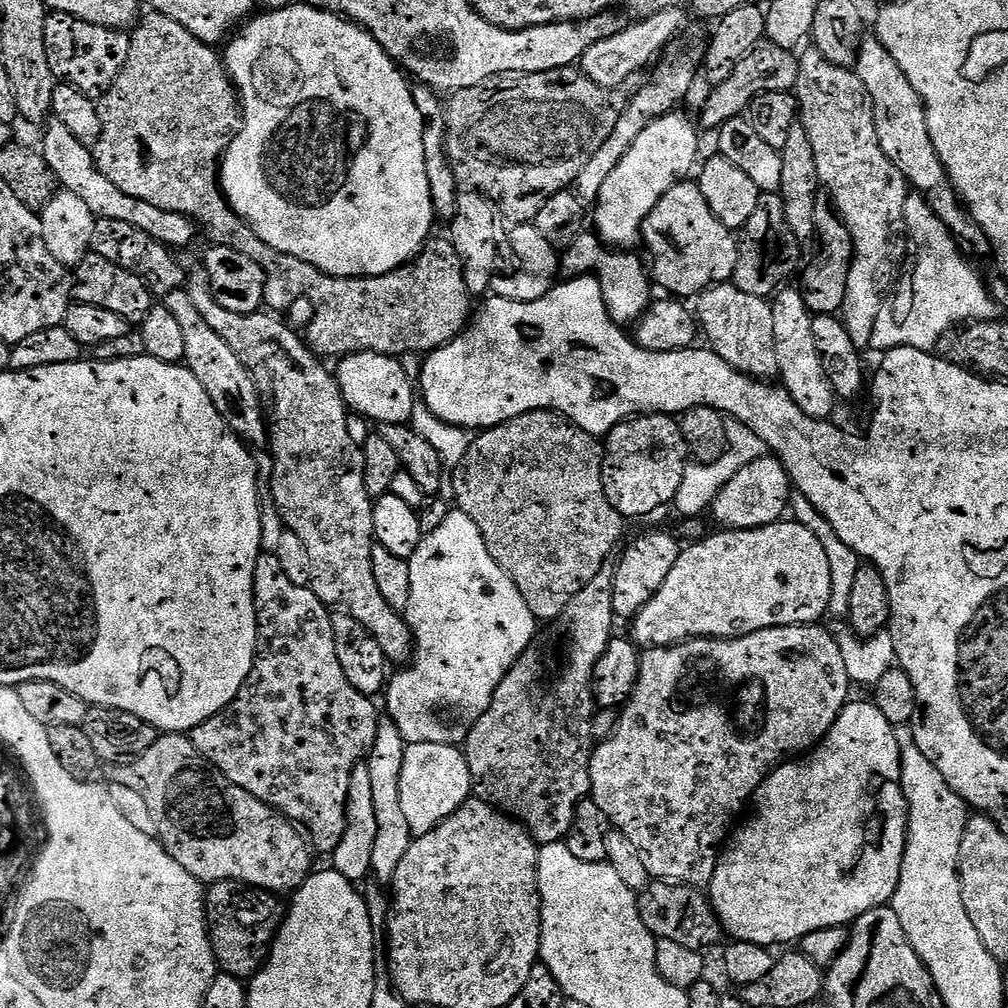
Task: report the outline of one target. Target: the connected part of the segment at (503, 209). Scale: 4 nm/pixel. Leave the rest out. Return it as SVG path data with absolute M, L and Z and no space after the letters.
M576 66L545 72L503 72L478 82L478 86L452 92L446 100L444 145L456 181L487 197L505 221L512 220L513 225L533 223L549 196L571 189L576 173L614 134L626 103L622 93L620 88L600 86Z

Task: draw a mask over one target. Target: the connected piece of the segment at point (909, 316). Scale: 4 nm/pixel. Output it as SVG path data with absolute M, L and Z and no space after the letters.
M919 194L909 195L908 201L906 202L906 210L904 211L904 220L906 225L908 224L908 232L912 235L912 244L916 247L916 269L912 272L912 288L908 288L904 293L901 294L900 300L904 304L900 304L896 308L896 316L889 316L889 314L883 314L877 320L877 324L873 328L873 338L871 347L873 349L880 348L879 350L887 350L889 348L917 348L923 352L932 352L933 349L939 345L940 341L944 339L945 336L949 335L953 330L959 329L961 326L969 323L975 322L977 320L994 320L998 316L998 304L992 298L992 294L989 288L989 285L984 284L982 277L976 273L976 268L971 264L973 261L969 259L967 255L962 251L959 244L957 244L956 239L952 236L952 232L941 220L936 219L934 210L929 208L928 201L924 199L923 196Z

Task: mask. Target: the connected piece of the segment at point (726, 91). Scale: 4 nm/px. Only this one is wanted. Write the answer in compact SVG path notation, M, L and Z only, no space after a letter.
M762 44L738 62L726 82L711 89L712 93L709 94L708 101L700 112L699 127L719 130L726 122L739 119L747 111L750 102L764 92L793 91L797 84L799 69L799 57L793 51L783 50L774 44Z

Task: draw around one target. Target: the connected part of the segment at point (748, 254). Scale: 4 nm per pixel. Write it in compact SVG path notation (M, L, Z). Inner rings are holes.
M761 192L758 198L758 210L754 210L754 214L750 214L750 222L744 224L738 236L738 243L740 257L738 258L734 283L738 290L742 290L742 294L771 297L791 281L788 279L795 274L796 267L798 267L797 272L801 267L800 252L802 252L802 246L796 241L786 222L786 206L782 202L779 192Z

